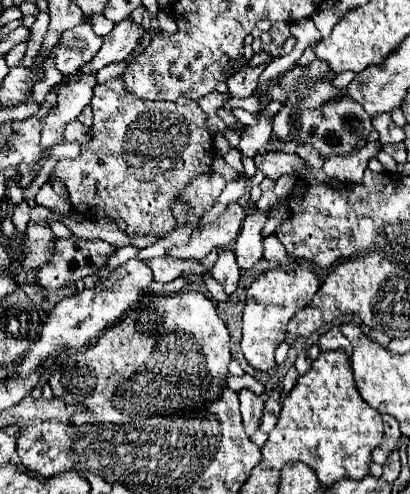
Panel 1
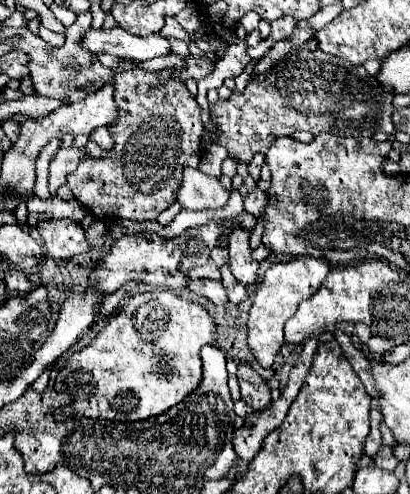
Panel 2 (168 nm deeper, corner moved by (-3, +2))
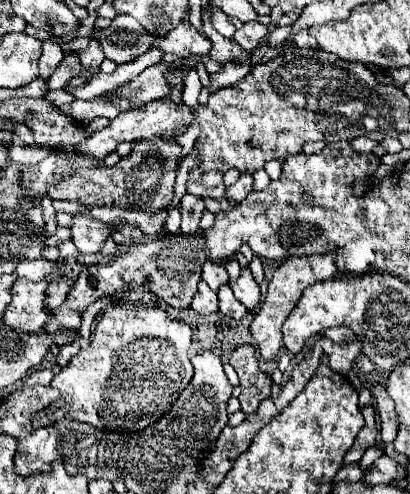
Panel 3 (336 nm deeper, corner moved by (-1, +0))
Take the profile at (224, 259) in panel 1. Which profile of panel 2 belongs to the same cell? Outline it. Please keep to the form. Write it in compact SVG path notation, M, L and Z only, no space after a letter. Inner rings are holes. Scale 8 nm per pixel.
M225 264L225 266L221 266L221 276L223 276L223 286L225 286L225 290L227 290L227 298L229 298L229 302L231 304L241 304L245 298L247 298L247 290L245 290L245 286L241 286L235 278L233 278L233 274L231 274L231 270L229 270L229 266Z

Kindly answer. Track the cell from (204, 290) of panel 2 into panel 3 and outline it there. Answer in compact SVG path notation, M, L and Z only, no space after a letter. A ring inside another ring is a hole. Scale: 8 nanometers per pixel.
M199 282L199 288L193 296L193 302L191 302L191 308L197 312L197 314L211 314L211 312L217 312L219 308L219 300L217 300L217 294L207 286L207 282Z

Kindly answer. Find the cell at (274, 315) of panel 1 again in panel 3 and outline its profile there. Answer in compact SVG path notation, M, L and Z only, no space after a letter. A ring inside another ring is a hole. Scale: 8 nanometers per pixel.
M321 254L321 256L295 256L295 258L287 258L275 272L273 272L273 278L269 282L269 290L267 290L267 296L265 296L265 302L261 304L257 316L253 318L249 330L251 330L251 336L253 340L257 342L259 350L261 350L261 356L265 360L275 360L277 354L279 354L279 348L281 348L281 326L283 322L287 320L287 316L291 314L291 310L295 308L297 300L301 298L303 290L309 286L309 284L315 284L319 280L327 280L327 278L333 278L337 274L337 268L335 268L335 260L331 254Z

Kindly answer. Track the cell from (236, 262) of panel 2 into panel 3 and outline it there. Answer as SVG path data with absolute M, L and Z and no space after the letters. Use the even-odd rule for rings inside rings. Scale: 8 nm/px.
M241 268L241 276L235 282L231 282L231 290L239 298L239 302L243 302L249 310L253 310L259 304L259 284L247 268Z

